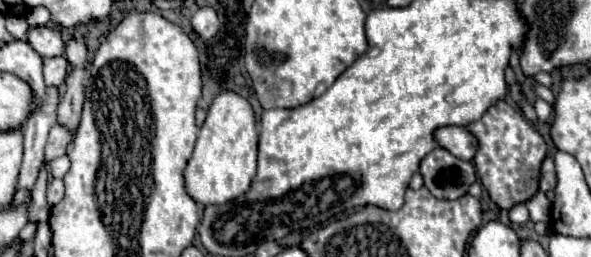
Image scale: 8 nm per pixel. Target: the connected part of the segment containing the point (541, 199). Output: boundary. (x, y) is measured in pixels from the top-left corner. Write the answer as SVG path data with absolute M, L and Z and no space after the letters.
M538 191L526 205L530 211L530 219L534 223L538 223L538 221L548 223L550 221L550 201L546 199L546 195L542 191Z

